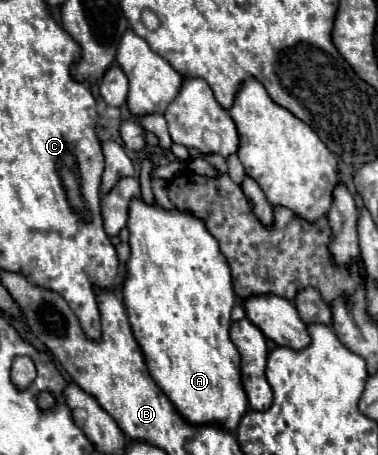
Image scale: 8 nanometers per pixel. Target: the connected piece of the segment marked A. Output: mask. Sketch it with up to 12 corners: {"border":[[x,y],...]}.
{"border":[[129,203],[123,303],[189,423],[247,411],[205,221]]}

